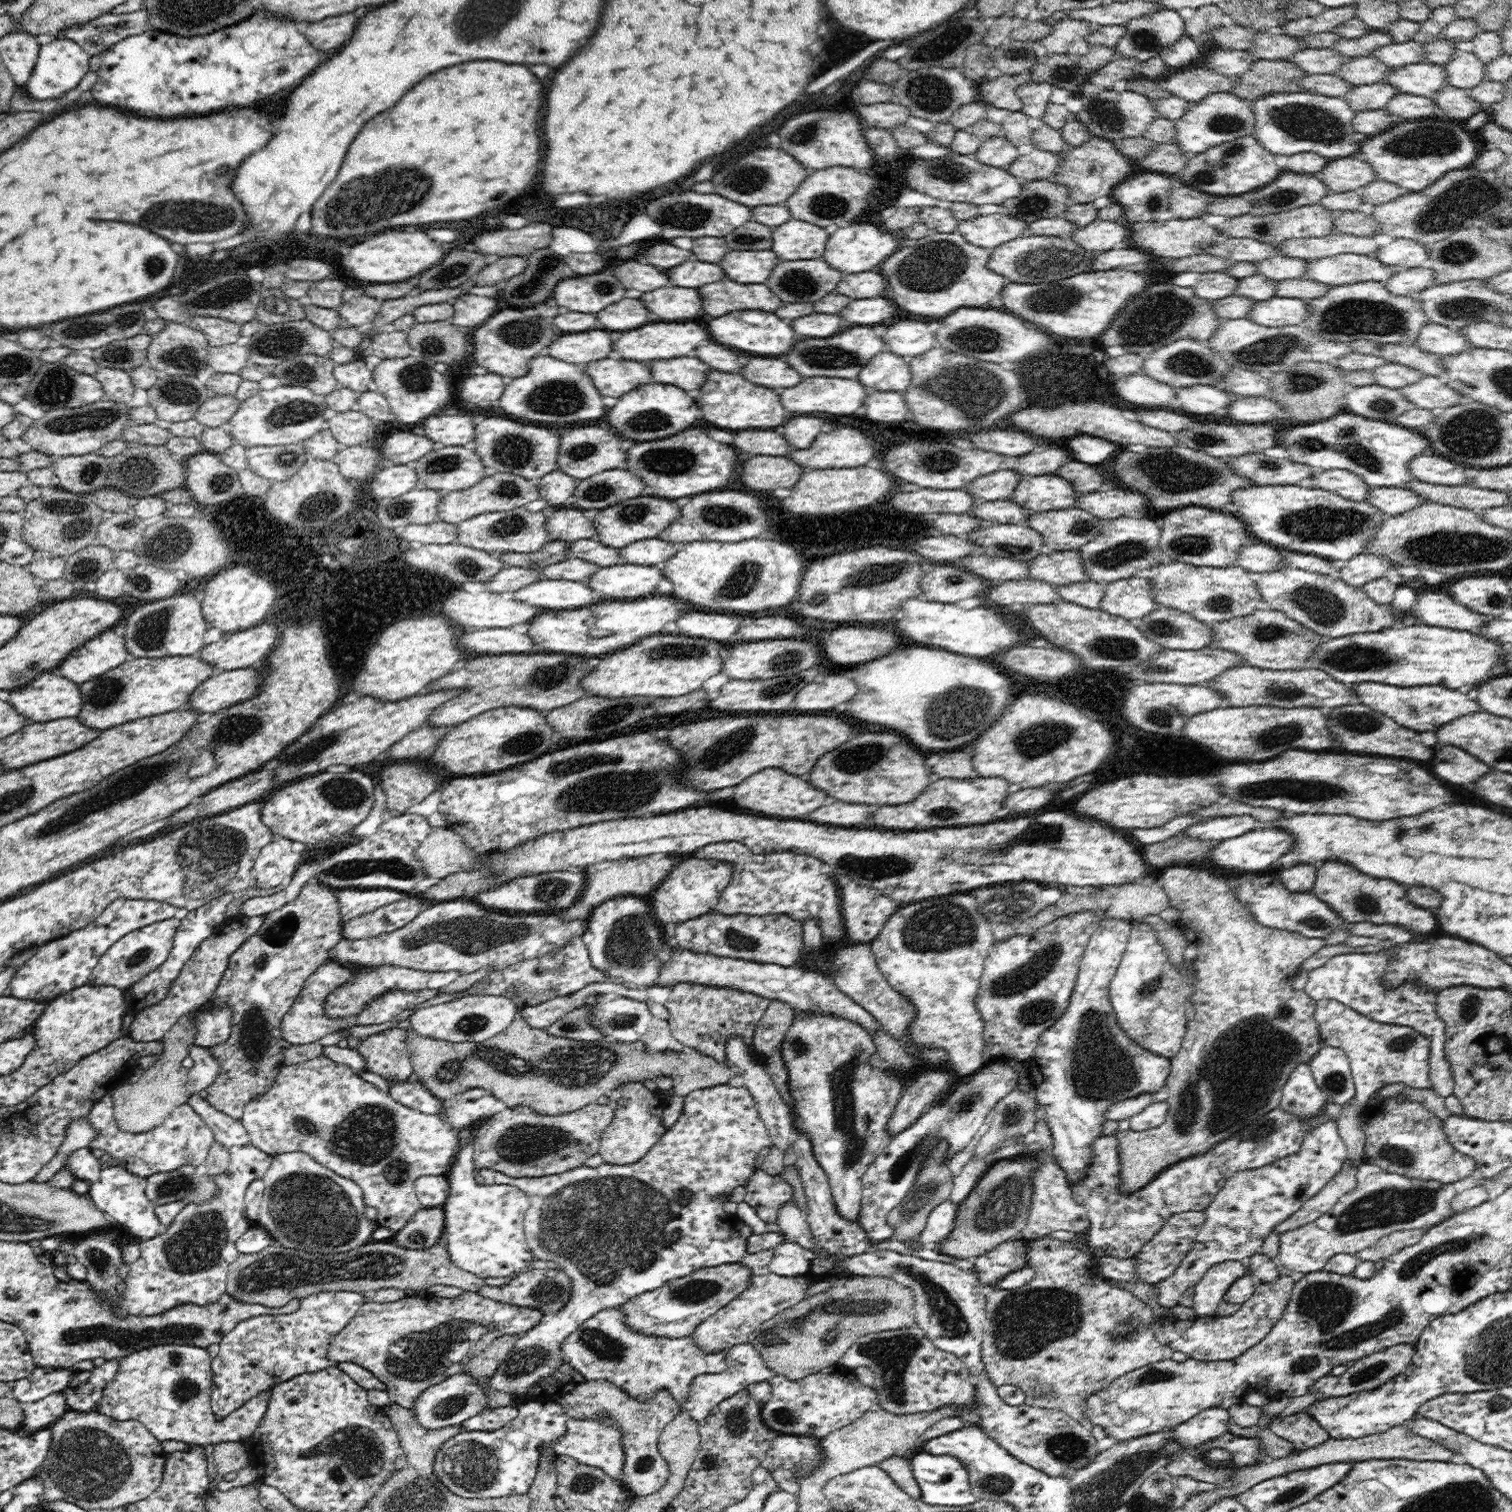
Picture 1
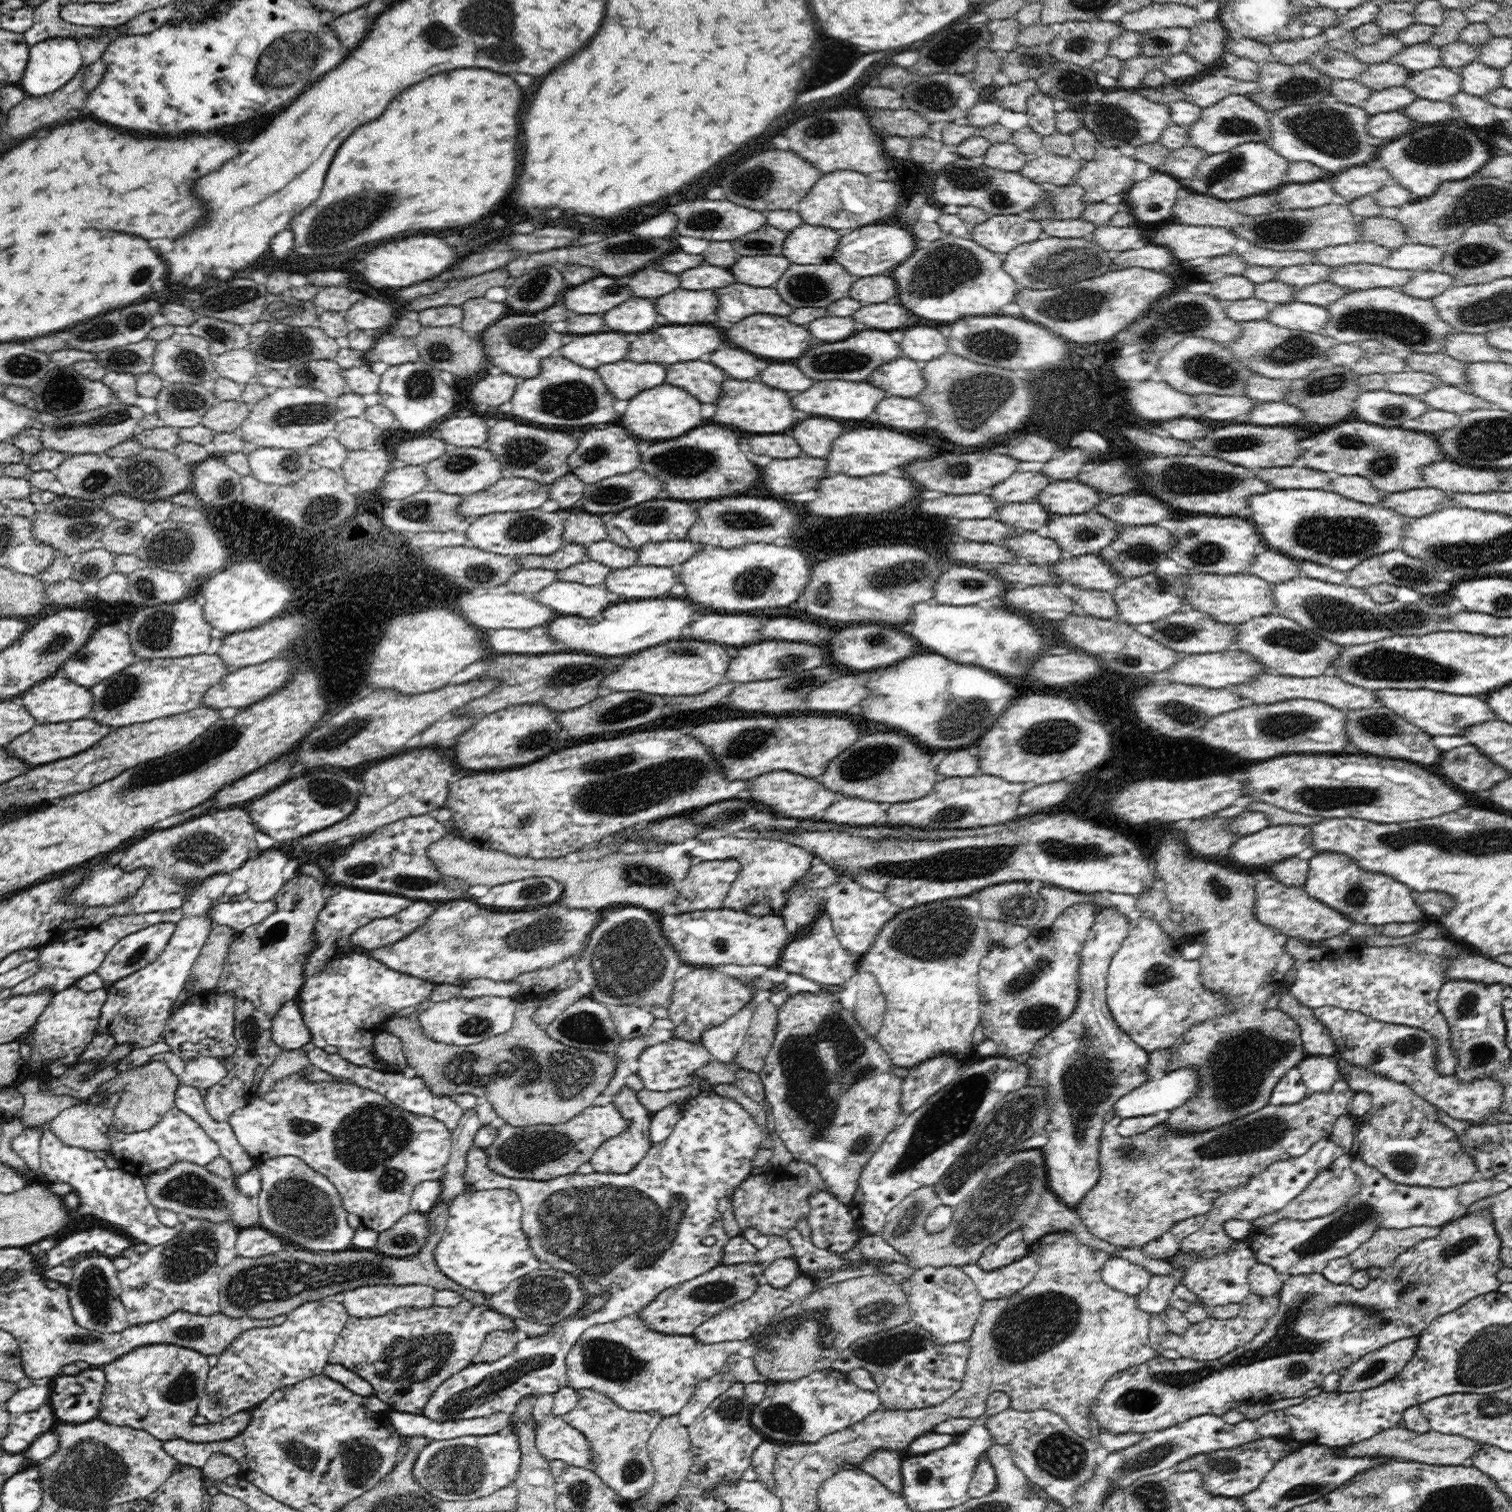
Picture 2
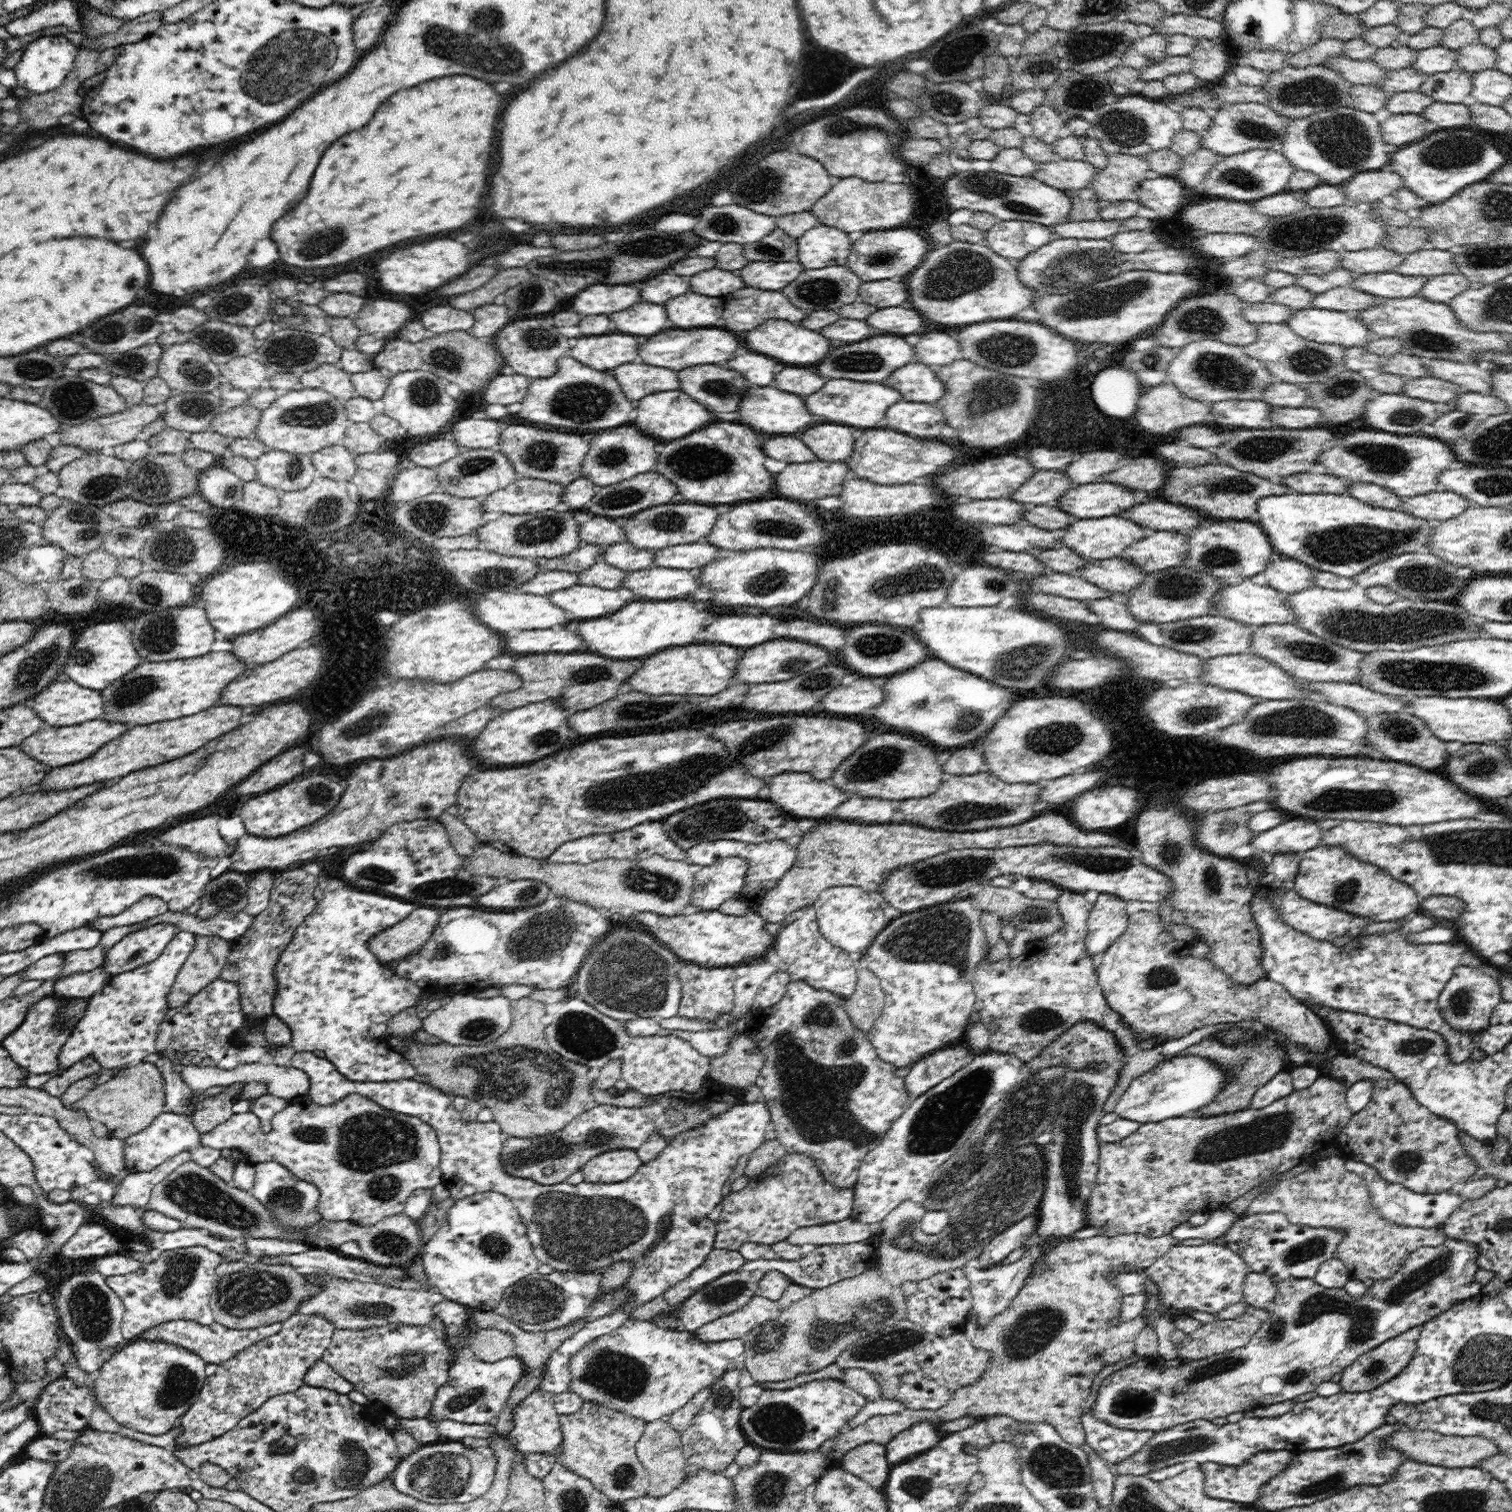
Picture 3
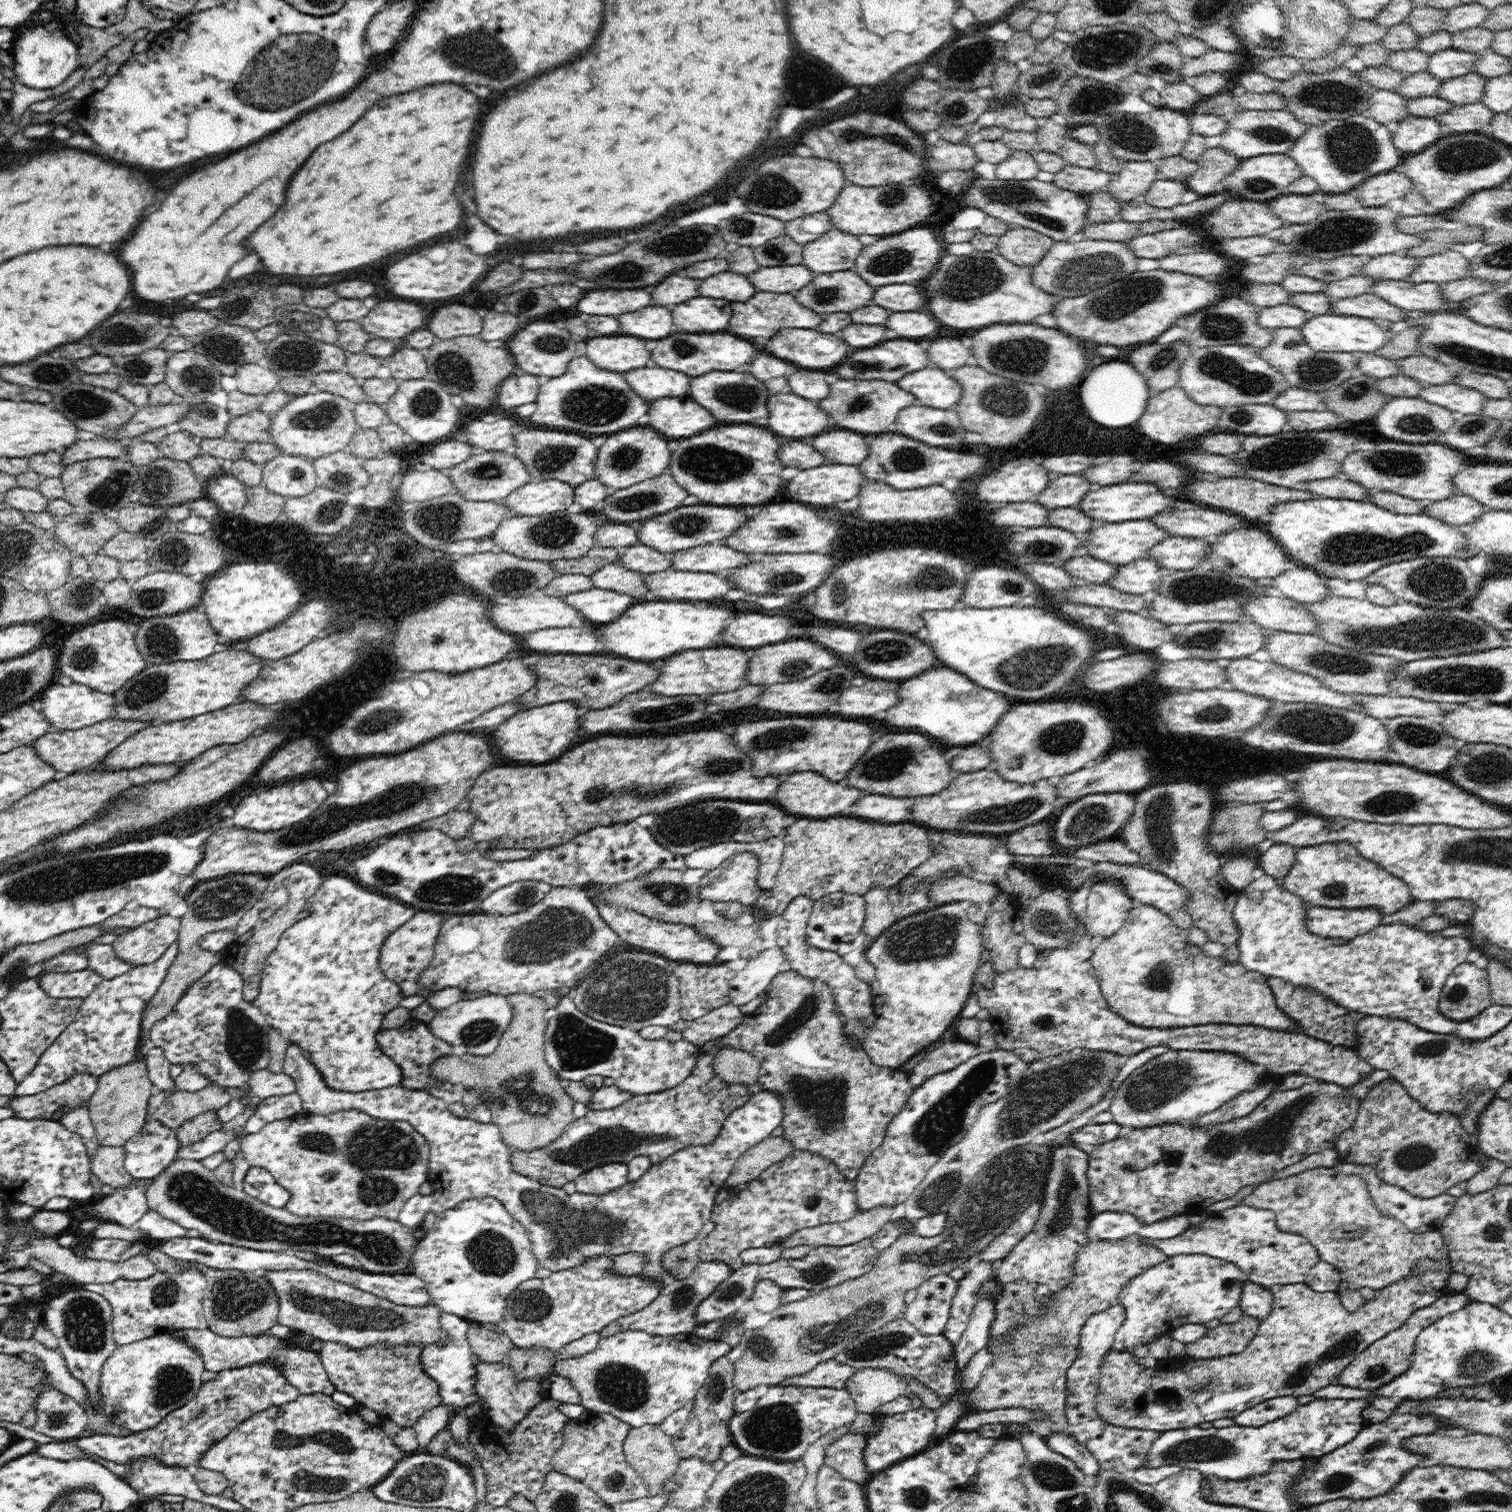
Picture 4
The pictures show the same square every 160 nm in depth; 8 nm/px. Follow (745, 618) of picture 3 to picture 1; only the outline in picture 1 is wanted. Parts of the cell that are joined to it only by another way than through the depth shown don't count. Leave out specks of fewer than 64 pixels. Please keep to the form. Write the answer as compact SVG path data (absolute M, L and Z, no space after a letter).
M692 612L692 614L684 614L674 623L674 626L678 626L678 630L674 630L674 632L687 637L735 642L741 622L742 620L738 620L736 616Z

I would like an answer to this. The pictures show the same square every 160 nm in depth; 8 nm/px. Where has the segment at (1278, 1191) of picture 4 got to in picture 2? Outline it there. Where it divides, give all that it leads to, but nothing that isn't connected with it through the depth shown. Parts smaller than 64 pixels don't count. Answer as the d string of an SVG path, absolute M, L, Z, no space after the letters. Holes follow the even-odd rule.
M1344 1153L1338 1156L1334 1162L1330 1162L1328 1166L1324 1166L1324 1168L1316 1174L1316 1178L1312 1178L1312 1182L1308 1182L1308 1186L1304 1186L1304 1190L1302 1190L1296 1198L1292 1198L1284 1208L1255 1218L1251 1221L1253 1226L1270 1226L1274 1224L1276 1220L1280 1220L1280 1218L1307 1221L1308 1219L1322 1218L1329 1214L1336 1213L1339 1208L1346 1206L1347 1202L1352 1197L1355 1197L1360 1190L1361 1182L1356 1176L1356 1173L1352 1171L1350 1166L1351 1162L1352 1158L1350 1158L1350 1154ZM1422 1224L1407 1229L1378 1228L1348 1258L1355 1271L1376 1267L1382 1270L1394 1264L1396 1258L1424 1239L1440 1234L1441 1227Z

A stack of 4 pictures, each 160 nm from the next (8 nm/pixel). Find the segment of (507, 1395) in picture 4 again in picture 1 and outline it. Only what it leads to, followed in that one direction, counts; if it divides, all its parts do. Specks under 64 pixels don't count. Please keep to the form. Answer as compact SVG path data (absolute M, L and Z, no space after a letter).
M569 1418L566 1421L566 1430L552 1442L551 1452L556 1456L569 1457L577 1460L579 1464L600 1469L608 1477L616 1478L618 1481L623 1476L624 1449L620 1445L620 1429L610 1421L590 1421Z

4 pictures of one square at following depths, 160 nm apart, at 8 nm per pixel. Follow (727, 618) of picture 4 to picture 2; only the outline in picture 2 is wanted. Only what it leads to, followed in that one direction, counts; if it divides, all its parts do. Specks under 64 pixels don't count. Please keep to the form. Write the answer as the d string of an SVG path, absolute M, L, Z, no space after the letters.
M678 597L658 598L658 600L620 600L620 604L606 608L600 618L580 618L576 615L556 618L550 624L550 636L576 652L586 652L586 654L590 652L602 656L636 654L640 650L684 638L682 632L688 626L690 616L694 614L696 608L696 603L688 604L686 600L688 599L685 597L684 600Z

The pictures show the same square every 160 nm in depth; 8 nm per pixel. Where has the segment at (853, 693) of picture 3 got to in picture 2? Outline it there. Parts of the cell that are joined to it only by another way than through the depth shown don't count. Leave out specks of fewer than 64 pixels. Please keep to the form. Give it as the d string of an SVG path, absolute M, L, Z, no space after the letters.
M842 676L820 686L808 694L808 710L818 712L846 712L868 696L868 688L856 676Z

